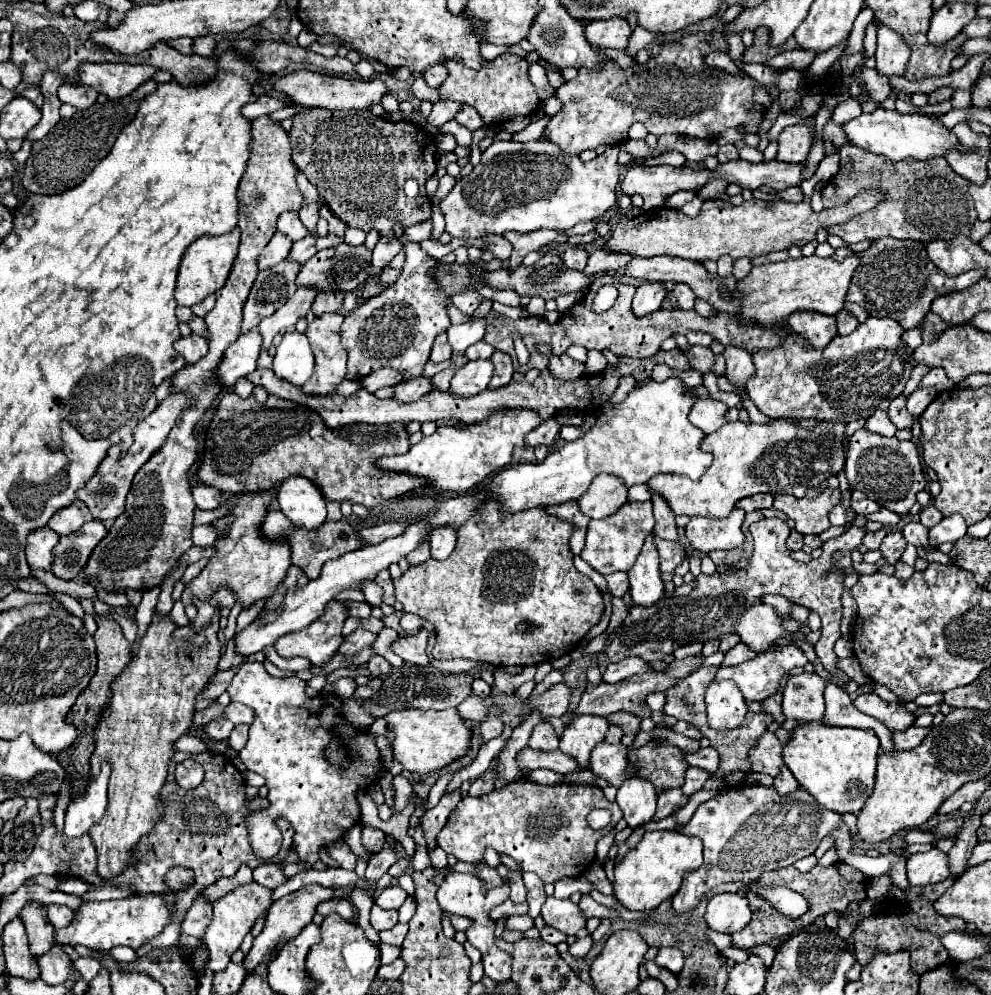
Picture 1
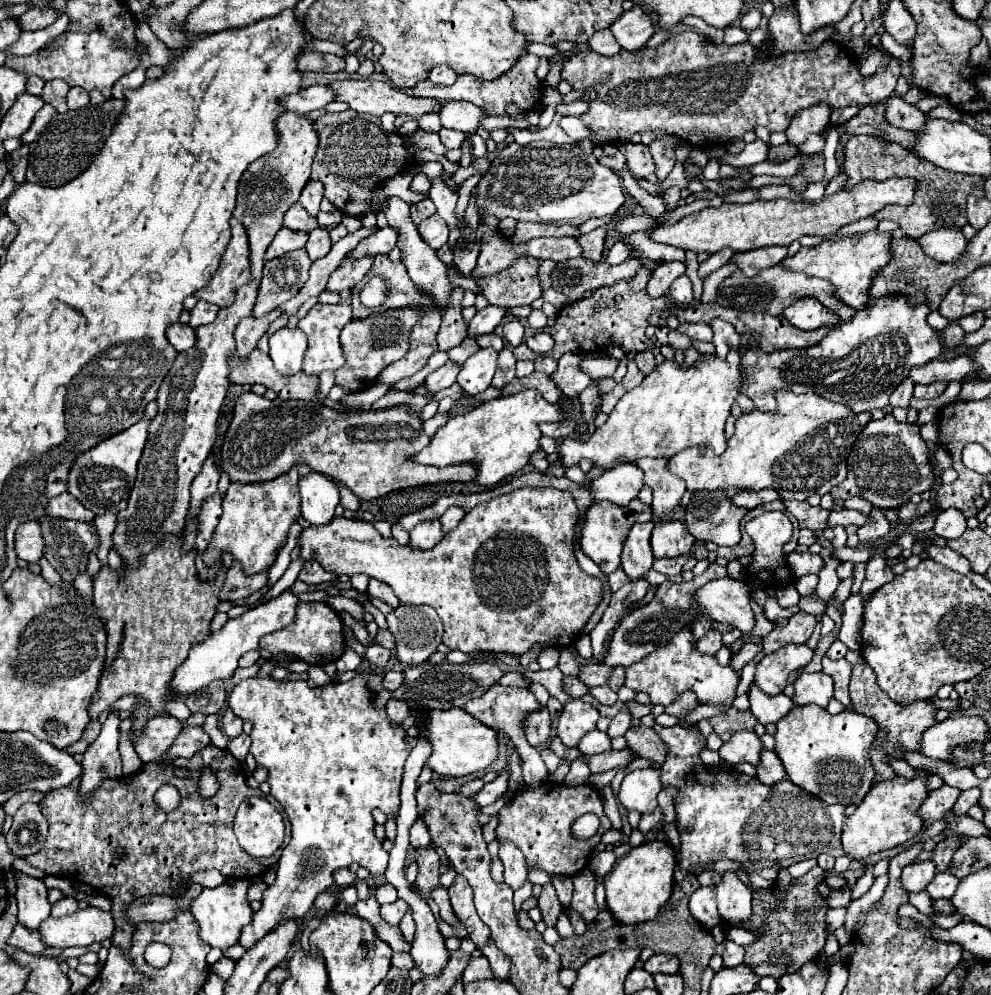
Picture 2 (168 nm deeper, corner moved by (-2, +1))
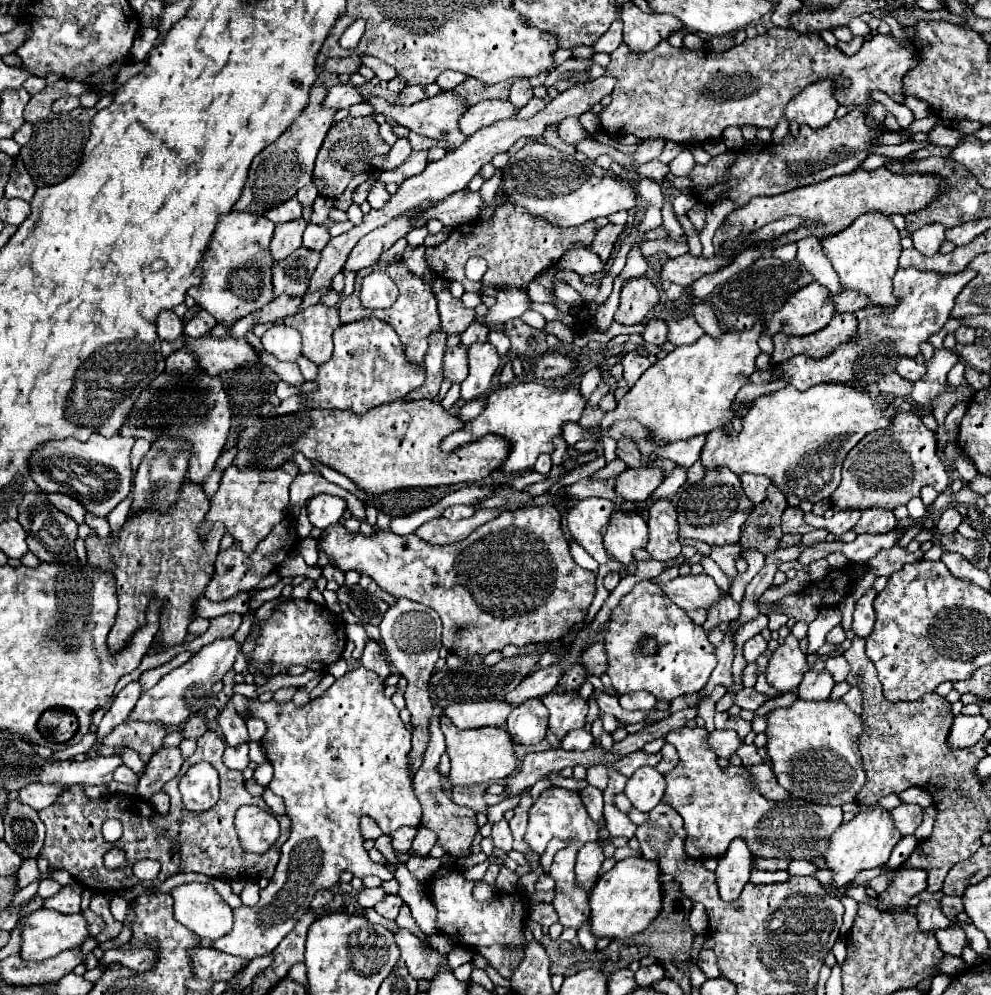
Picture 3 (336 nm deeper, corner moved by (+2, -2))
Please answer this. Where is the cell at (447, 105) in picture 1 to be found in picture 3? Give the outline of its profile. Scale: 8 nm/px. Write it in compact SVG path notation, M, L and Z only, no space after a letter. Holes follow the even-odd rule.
M482 100L480 104L470 106L462 114L458 128L464 136L472 136L478 128L490 126L490 124L504 120L504 118L512 118L516 112L518 110L506 100Z

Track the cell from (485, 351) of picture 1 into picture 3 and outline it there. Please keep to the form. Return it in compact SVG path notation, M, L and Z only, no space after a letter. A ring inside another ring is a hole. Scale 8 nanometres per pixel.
M494 330L494 332L490 332L490 334L488 334L488 342L498 350L500 356L504 356L504 354L508 352L508 348L510 348L510 340L504 336L502 330Z

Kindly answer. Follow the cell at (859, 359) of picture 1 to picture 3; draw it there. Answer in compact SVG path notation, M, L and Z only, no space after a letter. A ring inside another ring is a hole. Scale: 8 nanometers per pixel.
M898 268L894 276L894 290L898 304L894 310L880 316L868 316L858 324L858 332L832 354L824 358L810 360L808 356L792 356L790 360L778 364L774 370L756 370L748 376L748 384L768 384L774 374L778 380L798 388L800 392L818 386L818 384L844 384L852 388L866 390L872 382L878 382L880 376L896 372L900 358L918 358L920 344L942 330L950 318L956 296L962 288L974 278L974 270L962 270L954 276L938 276L936 272L920 272L914 268Z

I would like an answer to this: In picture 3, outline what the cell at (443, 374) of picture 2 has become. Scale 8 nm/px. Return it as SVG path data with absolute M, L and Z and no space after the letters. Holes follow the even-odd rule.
M456 346L452 352L446 352L444 364L442 364L444 380L450 384L460 384L468 376L468 354L466 348Z

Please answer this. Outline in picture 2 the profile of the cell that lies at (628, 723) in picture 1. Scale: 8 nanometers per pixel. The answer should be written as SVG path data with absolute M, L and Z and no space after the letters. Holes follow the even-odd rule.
M632 727L626 731L626 741L628 747L638 755L638 757L646 757L652 759L656 765L662 765L662 761L666 761L666 747L662 745L662 739L654 733L652 727Z

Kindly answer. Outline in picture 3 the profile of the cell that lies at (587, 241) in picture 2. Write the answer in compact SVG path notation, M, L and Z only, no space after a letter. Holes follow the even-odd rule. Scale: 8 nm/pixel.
M606 224L602 230L596 232L594 242L590 244L590 250L594 254L600 256L602 262L606 262L610 258L610 252L614 250L614 244L618 240L618 236L624 232L624 226L614 226L614 224Z

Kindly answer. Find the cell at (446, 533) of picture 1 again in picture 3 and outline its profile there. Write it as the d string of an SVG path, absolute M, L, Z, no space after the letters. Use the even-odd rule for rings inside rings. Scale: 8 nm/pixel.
M460 504L460 506L450 506L450 508L446 508L442 516L448 518L450 522L458 522L458 520L462 520L462 518L472 518L474 512L476 512L474 506L464 506L464 504Z

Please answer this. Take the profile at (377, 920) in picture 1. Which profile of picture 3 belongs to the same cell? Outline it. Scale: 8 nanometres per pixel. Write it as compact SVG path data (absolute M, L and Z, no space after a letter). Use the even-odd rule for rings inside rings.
M386 896L386 900L382 900L382 904L374 906L374 910L378 914L382 914L384 918L388 918L388 920L396 920L400 906L402 906L402 898L400 896Z

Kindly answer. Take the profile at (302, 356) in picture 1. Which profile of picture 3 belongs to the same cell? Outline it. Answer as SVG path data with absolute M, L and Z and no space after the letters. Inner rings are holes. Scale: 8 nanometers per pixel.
M272 326L262 336L262 346L268 354L276 356L282 362L296 362L302 356L302 338L300 332L290 326Z

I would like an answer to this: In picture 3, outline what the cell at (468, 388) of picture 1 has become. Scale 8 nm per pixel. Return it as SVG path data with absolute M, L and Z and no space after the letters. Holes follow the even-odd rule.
M478 342L468 348L468 362L470 362L470 374L460 384L460 396L464 400L476 400L486 394L492 376L496 374L500 366L500 356L494 352L494 346L490 342Z

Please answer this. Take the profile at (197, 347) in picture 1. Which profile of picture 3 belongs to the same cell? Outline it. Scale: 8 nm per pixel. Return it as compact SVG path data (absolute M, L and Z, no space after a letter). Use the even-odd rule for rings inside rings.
M170 310L160 312L158 318L156 318L156 330L158 330L160 340L172 342L172 340L182 336L182 320Z

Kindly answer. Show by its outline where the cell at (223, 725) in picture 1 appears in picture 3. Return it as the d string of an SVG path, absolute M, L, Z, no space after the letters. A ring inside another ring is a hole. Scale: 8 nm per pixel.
M230 700L230 702L226 704L226 708L218 714L216 722L218 722L218 728L220 728L222 736L226 738L226 744L228 744L228 746L238 746L240 742L248 742L246 722L238 716L232 700Z

